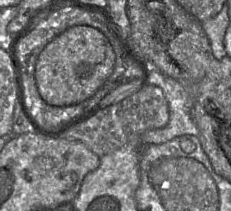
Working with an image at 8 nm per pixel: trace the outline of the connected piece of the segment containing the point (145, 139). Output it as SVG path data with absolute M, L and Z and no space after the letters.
M149 68L141 79L162 89L169 108L167 125L142 134L141 146L166 143L182 135L198 136L199 130L192 118L195 88L185 87L180 81L164 75L156 68Z

